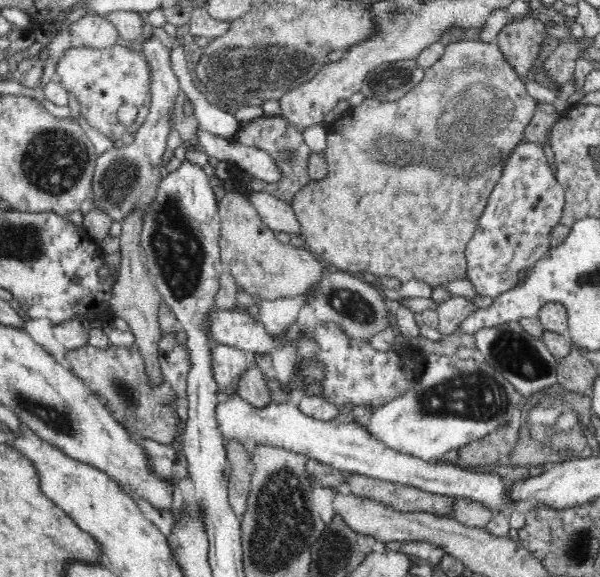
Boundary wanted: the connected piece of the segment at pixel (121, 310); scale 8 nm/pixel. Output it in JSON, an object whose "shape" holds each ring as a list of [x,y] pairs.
{"shape":[[[133,208],[133,211],[130,211],[121,221],[119,253],[122,256],[119,272],[117,273],[117,283],[113,285],[109,302],[111,302],[113,314],[117,318],[123,319],[132,330],[136,340],[135,345],[139,347],[144,359],[145,372],[149,376],[149,382],[152,385],[161,385],[166,381],[157,361],[160,340],[162,339],[157,313],[162,297],[155,287],[154,280],[148,272],[148,267],[145,267],[143,261],[141,261],[141,247],[139,244],[143,223],[144,219],[139,208]]]}

